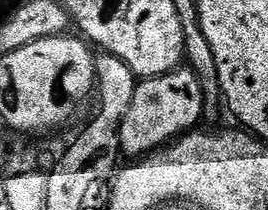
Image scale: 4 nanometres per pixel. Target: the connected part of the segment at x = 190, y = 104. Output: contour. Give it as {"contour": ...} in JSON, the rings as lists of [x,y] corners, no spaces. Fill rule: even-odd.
{"contour":[[[171,74],[156,78],[142,79],[133,92],[129,110],[119,125],[119,149],[128,159],[138,160],[154,154],[164,146],[180,139],[184,134],[194,131],[195,126],[205,115],[203,89],[198,84],[191,86],[167,86],[173,80]]]}

